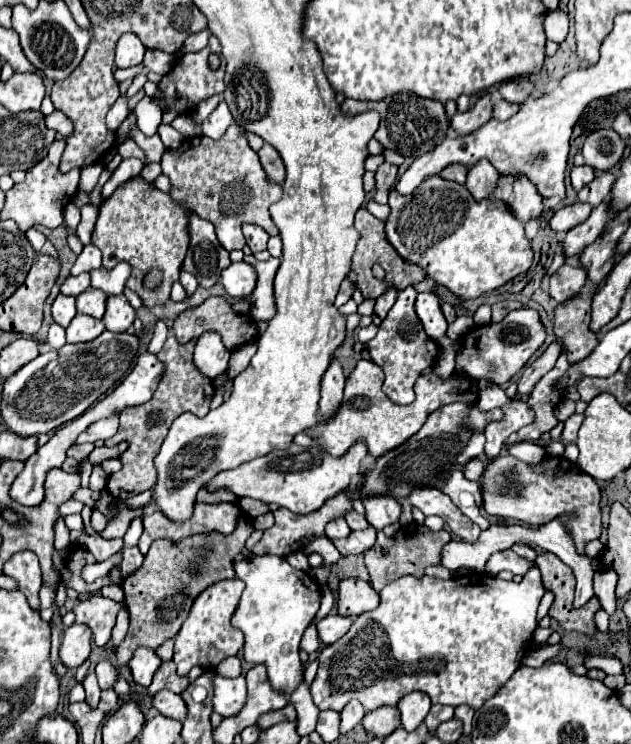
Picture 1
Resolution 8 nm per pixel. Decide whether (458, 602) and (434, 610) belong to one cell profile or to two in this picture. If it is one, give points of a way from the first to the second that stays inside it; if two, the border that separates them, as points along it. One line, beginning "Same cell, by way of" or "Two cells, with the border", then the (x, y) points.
Same cell, by way of (459, 610)

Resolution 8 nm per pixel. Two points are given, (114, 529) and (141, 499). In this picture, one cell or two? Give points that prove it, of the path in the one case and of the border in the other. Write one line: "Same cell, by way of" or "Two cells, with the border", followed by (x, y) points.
Two cells, with the border (122, 502), (123, 505), (126, 505), (128, 506), (128, 508), (131, 509), (138, 509), (144, 507)

